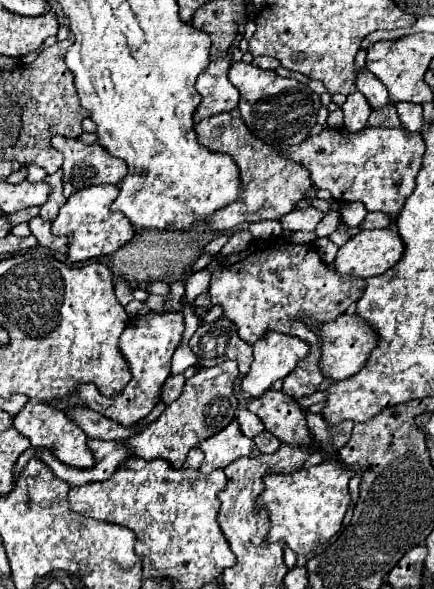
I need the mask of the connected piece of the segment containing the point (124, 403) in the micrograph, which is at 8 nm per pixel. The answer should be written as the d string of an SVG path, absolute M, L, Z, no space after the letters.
M180 311L148 313L134 317L120 337L120 351L126 355L132 371L130 383L114 397L102 397L94 384L78 385L76 393L80 400L90 409L102 413L108 419L118 421L124 427L130 427L142 417L146 417L160 401L160 389L170 375L170 361L176 347L180 345L182 331L184 331L184 316Z

